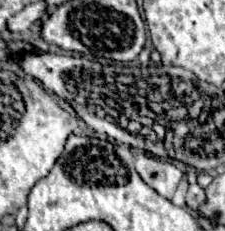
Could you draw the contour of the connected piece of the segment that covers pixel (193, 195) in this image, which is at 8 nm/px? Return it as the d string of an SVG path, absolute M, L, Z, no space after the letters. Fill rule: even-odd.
M189 185L189 193L187 193L187 205L191 209L197 209L201 203L205 201L205 191L199 185Z

